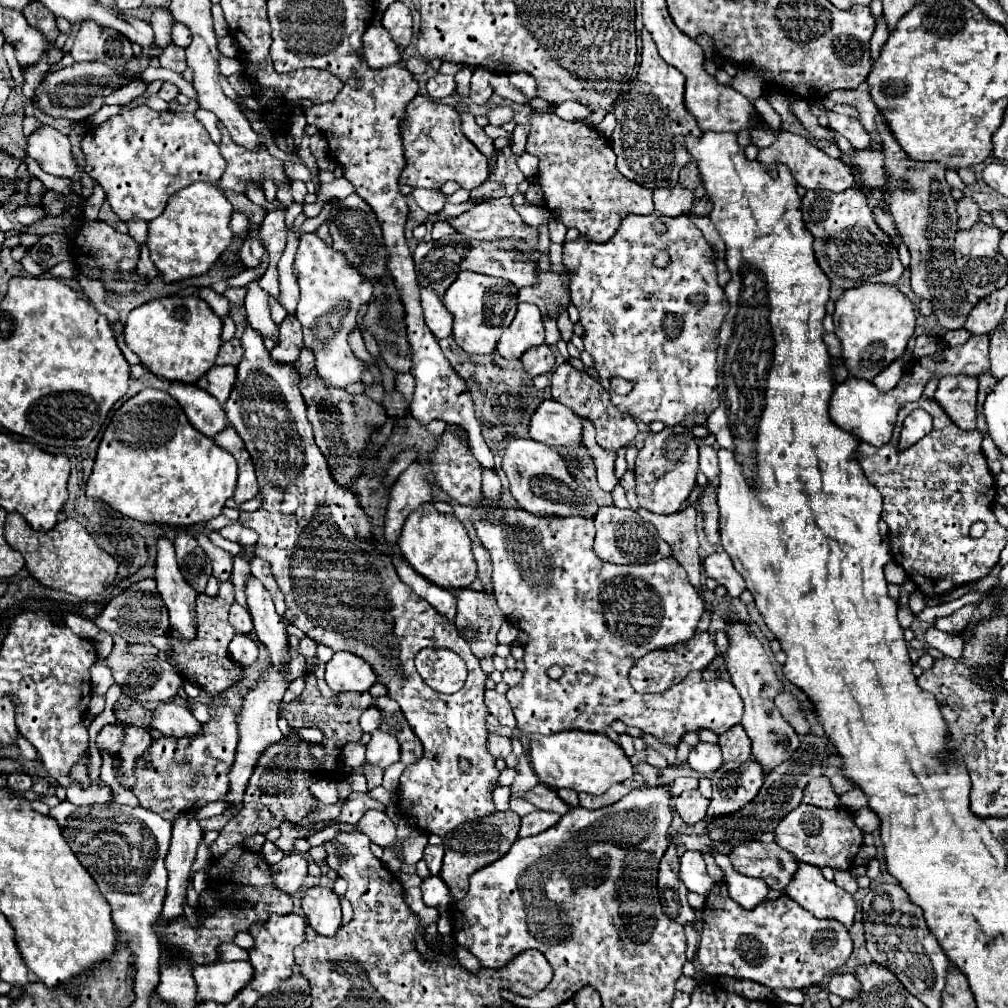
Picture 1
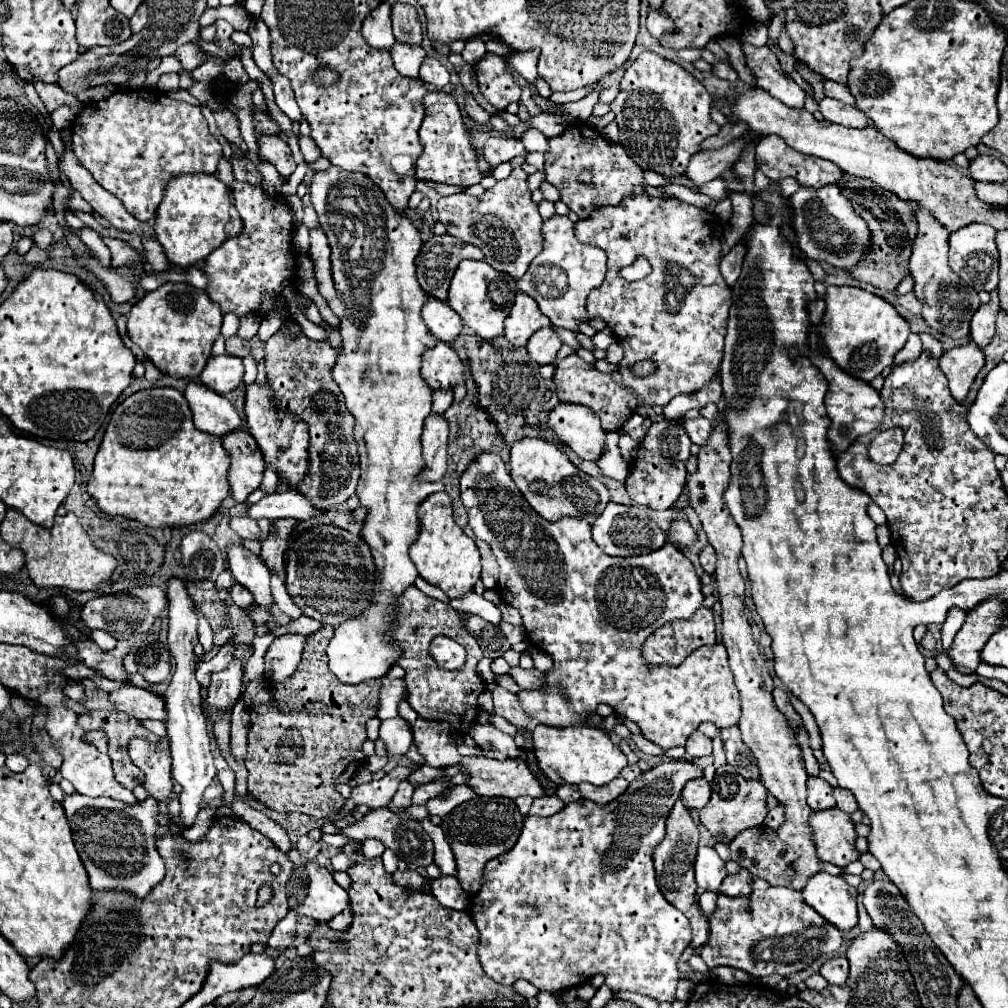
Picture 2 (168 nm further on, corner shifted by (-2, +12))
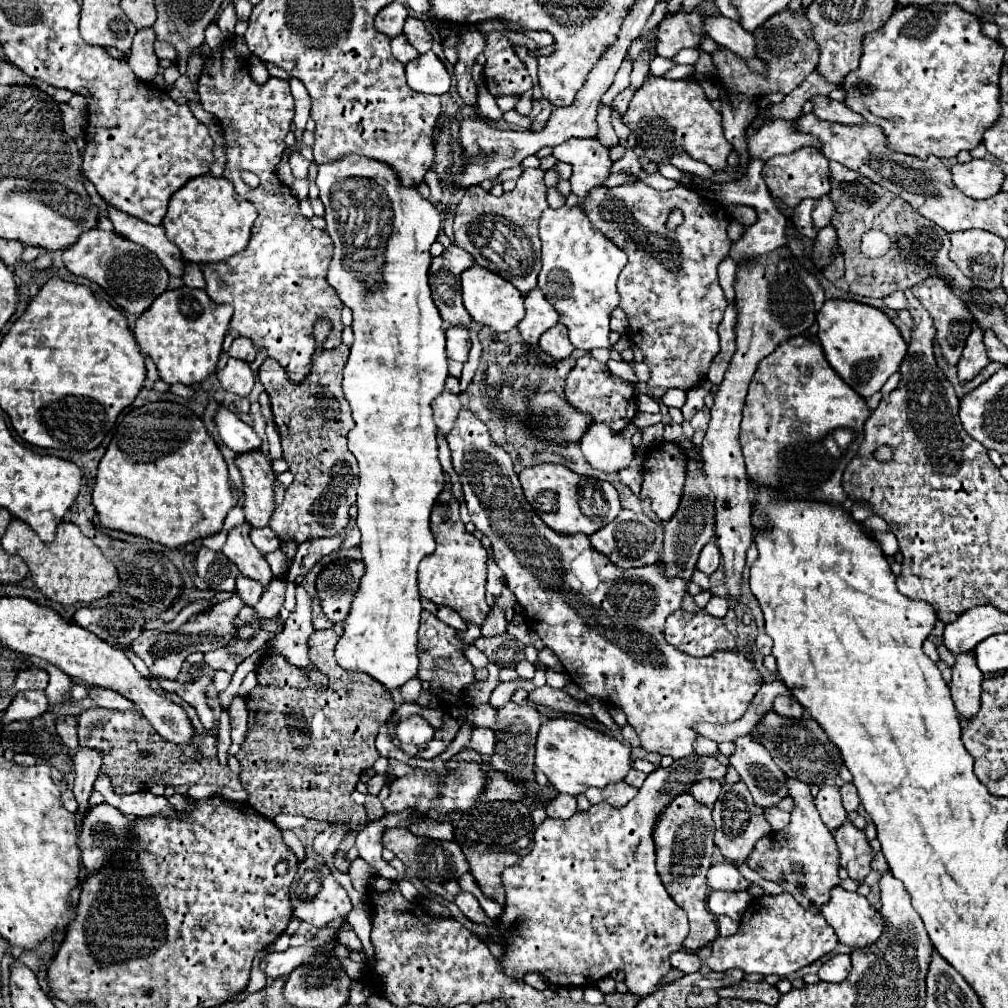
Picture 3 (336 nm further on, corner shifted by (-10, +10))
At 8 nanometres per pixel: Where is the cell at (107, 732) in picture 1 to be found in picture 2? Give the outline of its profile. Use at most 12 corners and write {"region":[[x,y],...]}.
{"region":[[85,732],[85,742],[99,752],[107,752],[103,732]]}

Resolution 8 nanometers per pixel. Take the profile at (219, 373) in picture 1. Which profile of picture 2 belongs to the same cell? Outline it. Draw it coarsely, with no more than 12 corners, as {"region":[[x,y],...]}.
{"region":[[235,356],[209,358],[201,382],[227,394],[243,382]]}

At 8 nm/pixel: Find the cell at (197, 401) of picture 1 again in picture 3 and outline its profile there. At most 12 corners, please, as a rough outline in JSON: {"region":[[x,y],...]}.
{"region":[[227,406],[213,424],[235,454],[261,448],[261,438]]}

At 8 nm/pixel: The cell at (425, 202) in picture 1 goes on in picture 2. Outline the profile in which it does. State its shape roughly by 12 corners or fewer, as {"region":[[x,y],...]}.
{"region":[[515,168],[483,196],[437,204],[447,234],[519,280],[541,252],[541,216]]}

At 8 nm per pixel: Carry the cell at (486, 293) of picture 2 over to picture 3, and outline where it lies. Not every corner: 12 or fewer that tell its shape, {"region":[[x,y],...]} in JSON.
{"region":[[471,266],[461,274],[471,318],[495,332],[523,318],[511,282]]}

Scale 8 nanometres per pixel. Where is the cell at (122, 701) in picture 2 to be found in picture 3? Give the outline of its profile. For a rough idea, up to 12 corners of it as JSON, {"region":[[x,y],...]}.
{"region":[[93,686],[89,696],[101,708],[139,712],[113,690]]}

